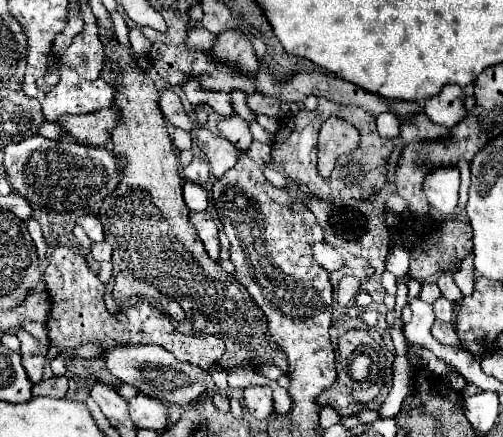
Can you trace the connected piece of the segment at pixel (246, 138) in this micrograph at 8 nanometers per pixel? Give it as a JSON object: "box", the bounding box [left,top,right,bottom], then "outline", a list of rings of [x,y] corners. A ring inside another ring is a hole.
{"box":[217,115,253,151],"outline":[[[233,115],[233,117],[227,117],[227,119],[219,121],[217,127],[219,127],[221,137],[229,139],[237,149],[241,149],[241,151],[247,151],[249,149],[253,137],[251,137],[251,131],[249,131],[245,119]]]}

